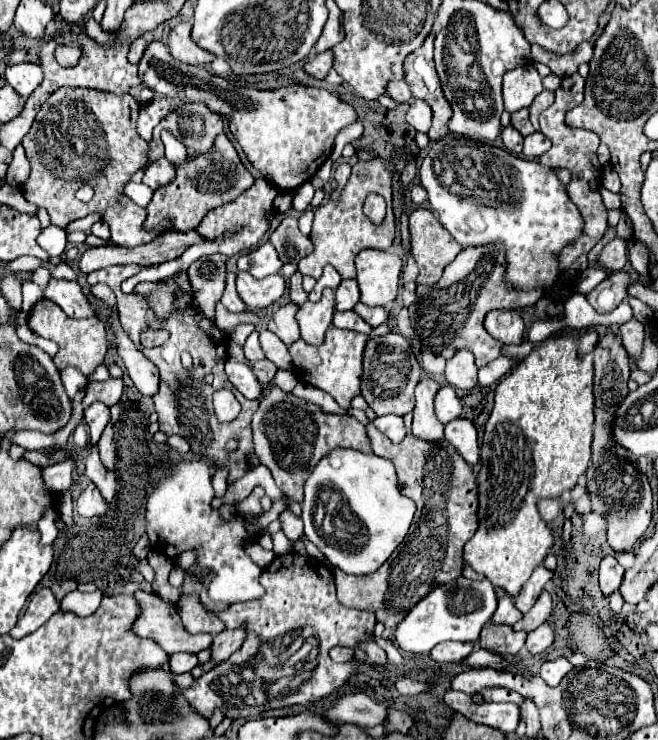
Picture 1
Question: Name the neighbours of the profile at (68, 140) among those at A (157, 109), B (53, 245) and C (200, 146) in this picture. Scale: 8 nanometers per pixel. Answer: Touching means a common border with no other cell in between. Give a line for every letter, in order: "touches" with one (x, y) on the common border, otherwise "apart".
A: touches (136, 128)
B: touches (57, 226)
C: touches (148, 150)

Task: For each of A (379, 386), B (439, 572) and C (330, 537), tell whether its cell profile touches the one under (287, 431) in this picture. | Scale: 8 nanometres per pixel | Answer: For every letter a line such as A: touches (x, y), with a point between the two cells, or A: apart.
A: apart
B: touches (367, 439)
C: touches (323, 457)

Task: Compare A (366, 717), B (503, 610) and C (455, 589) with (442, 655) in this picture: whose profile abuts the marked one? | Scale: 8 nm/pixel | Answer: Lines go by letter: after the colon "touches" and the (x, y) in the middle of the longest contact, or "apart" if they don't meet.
A: apart
B: apart
C: touches (451, 640)

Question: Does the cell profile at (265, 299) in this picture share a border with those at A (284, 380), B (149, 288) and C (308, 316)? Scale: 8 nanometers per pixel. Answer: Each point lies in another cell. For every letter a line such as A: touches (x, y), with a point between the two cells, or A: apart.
A: apart
B: apart
C: apart

